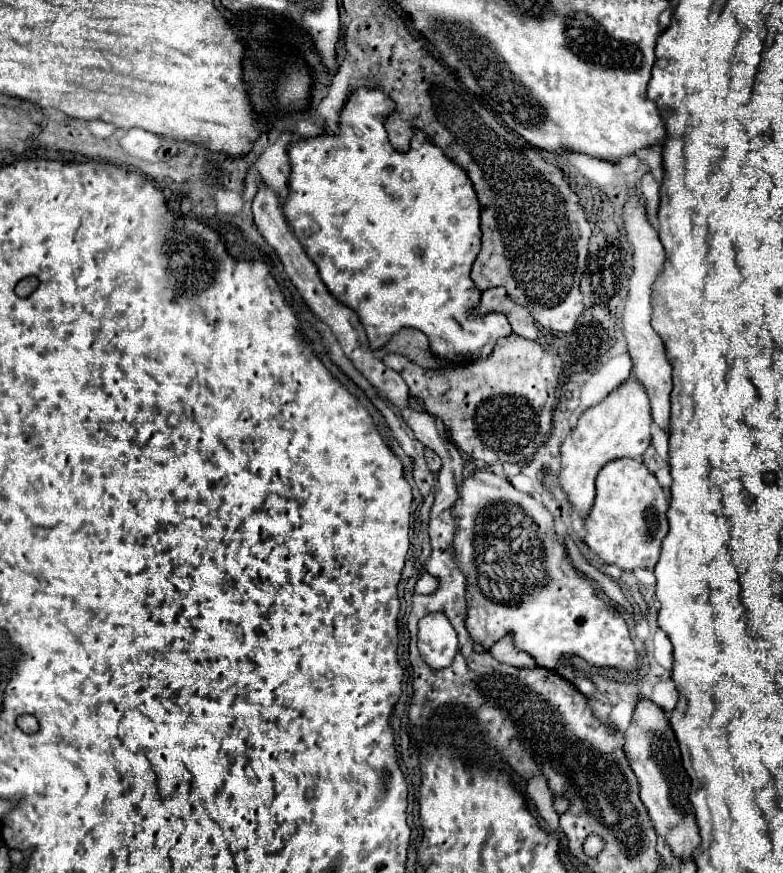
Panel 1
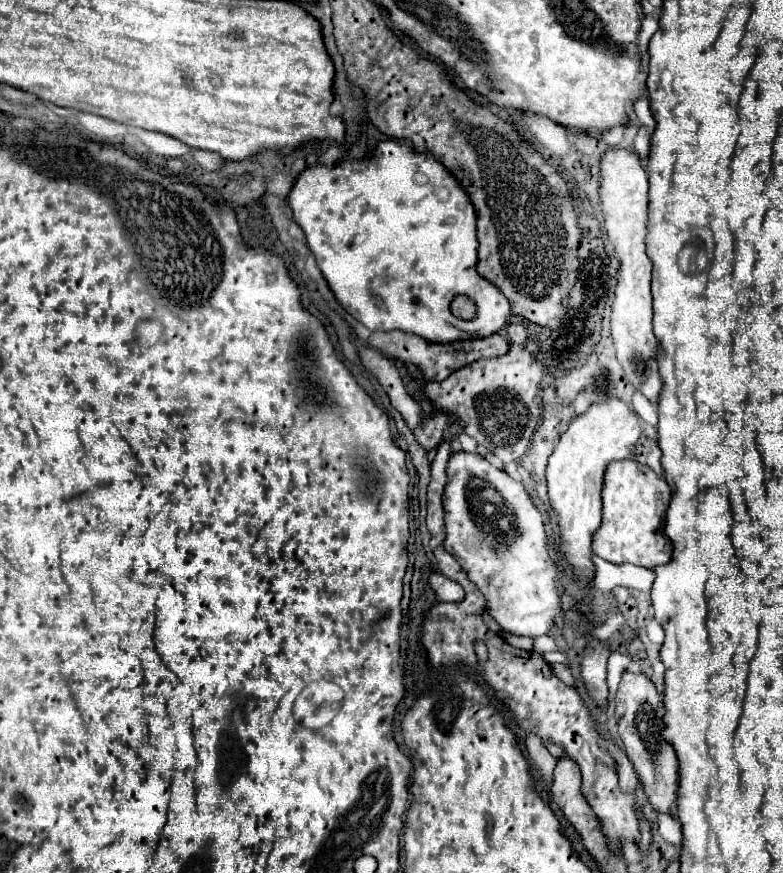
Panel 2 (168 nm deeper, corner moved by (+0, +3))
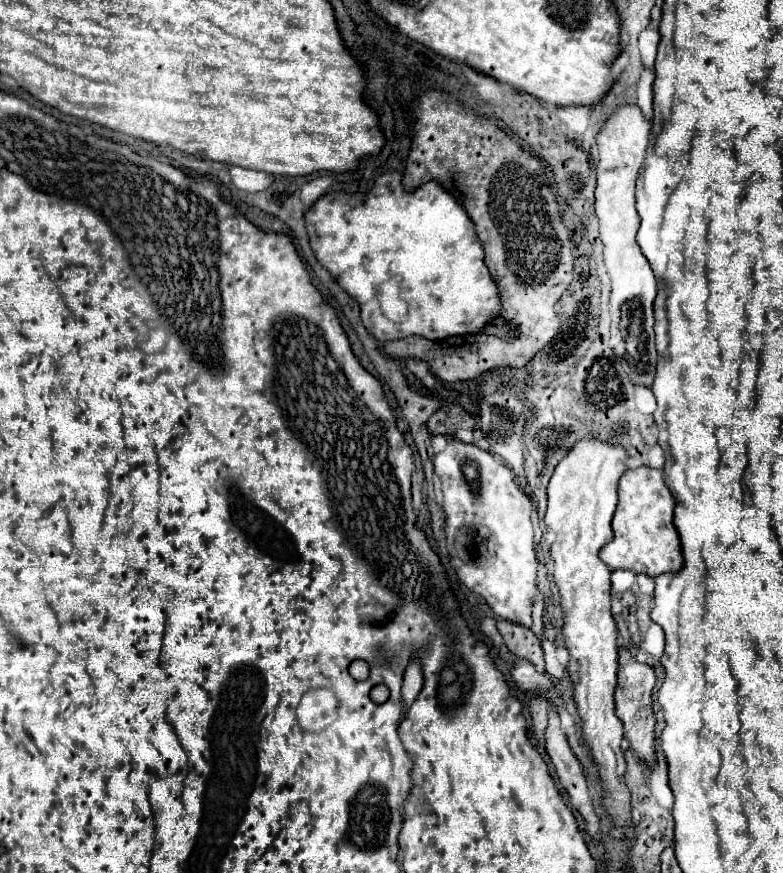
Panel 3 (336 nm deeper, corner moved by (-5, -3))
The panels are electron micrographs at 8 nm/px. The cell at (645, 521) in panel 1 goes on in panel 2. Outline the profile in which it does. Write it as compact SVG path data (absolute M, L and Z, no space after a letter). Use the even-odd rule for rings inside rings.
M637 460L611 462L605 470L603 522L593 536L593 552L613 564L629 562L643 568L667 564L673 550L671 540L665 538L665 512L669 508L669 500L669 484L649 466L639 464Z

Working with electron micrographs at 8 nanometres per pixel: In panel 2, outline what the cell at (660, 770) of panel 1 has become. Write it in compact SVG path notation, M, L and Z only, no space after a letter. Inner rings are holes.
M625 670L613 702L615 702L615 716L619 720L619 736L623 738L625 752L637 770L643 792L647 794L651 806L657 812L673 814L677 798L677 758L673 746L669 746L661 738L665 710L661 706L659 692L643 672Z

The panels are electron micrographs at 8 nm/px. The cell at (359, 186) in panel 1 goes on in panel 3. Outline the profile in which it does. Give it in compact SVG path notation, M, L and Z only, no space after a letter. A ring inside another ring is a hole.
M392 168L378 176L374 188L366 194L328 192L306 212L306 230L318 262L330 272L338 286L360 304L360 318L368 334L378 342L414 334L428 340L476 334L502 312L500 292L484 264L482 242L474 232L474 222L436 180L414 192L406 192L402 172Z

